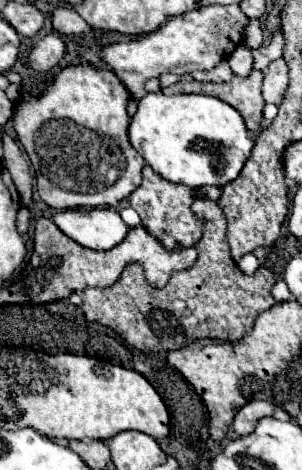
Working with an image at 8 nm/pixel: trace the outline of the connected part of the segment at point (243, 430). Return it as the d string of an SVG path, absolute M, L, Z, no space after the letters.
M251 400L249 404L245 404L237 416L235 416L235 422L233 422L233 428L237 434L245 436L245 434L251 434L259 420L265 418L265 416L273 416L275 414L275 404L269 402L269 400Z

